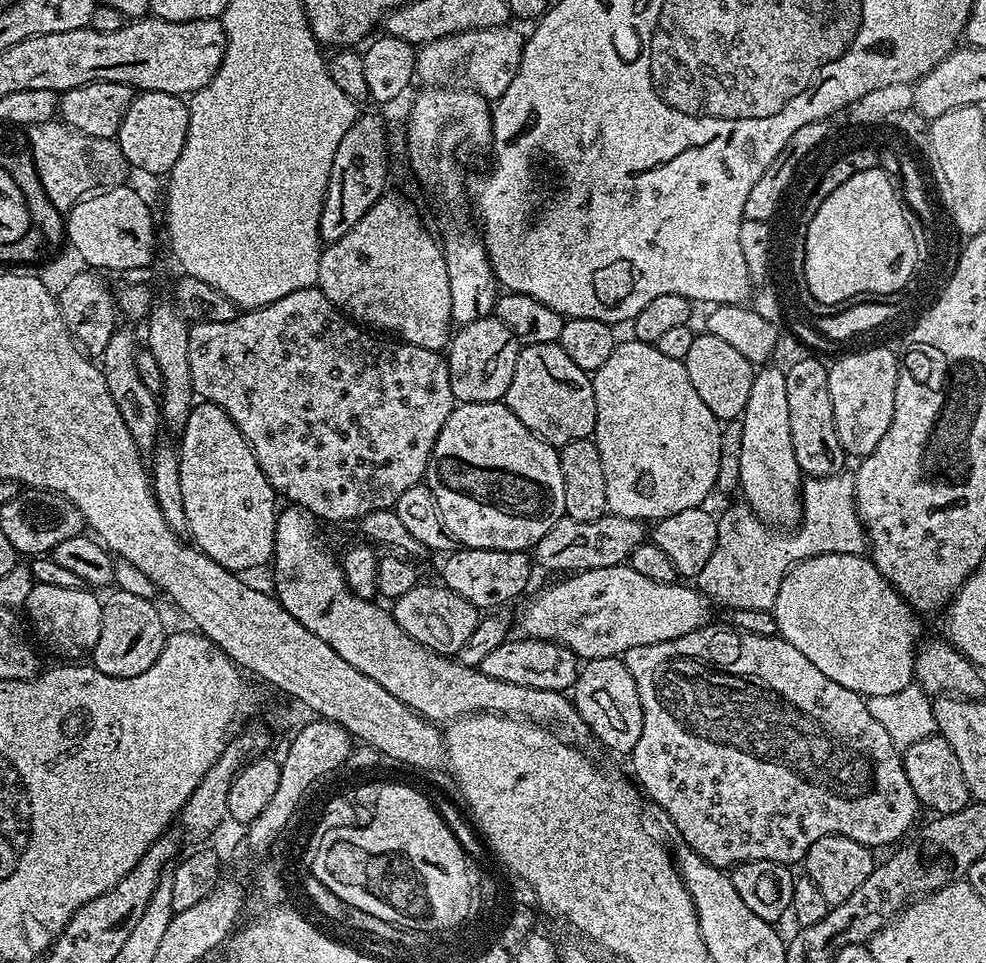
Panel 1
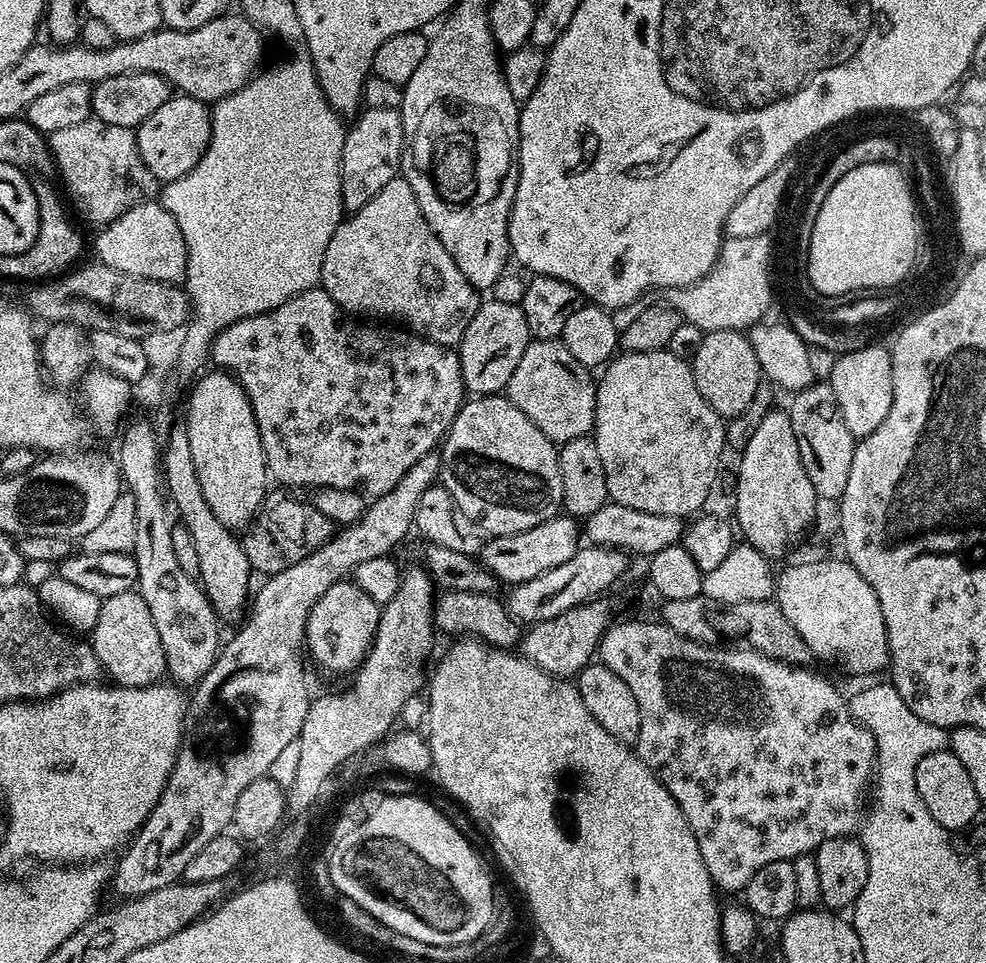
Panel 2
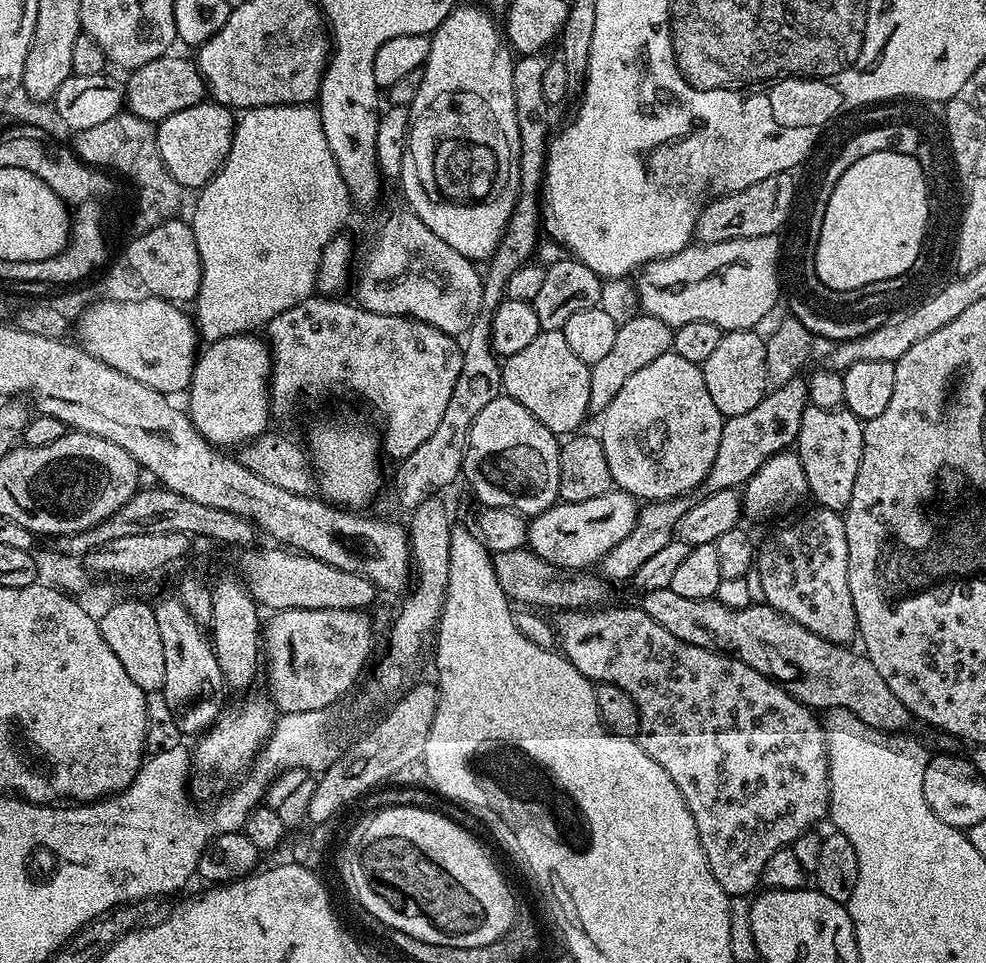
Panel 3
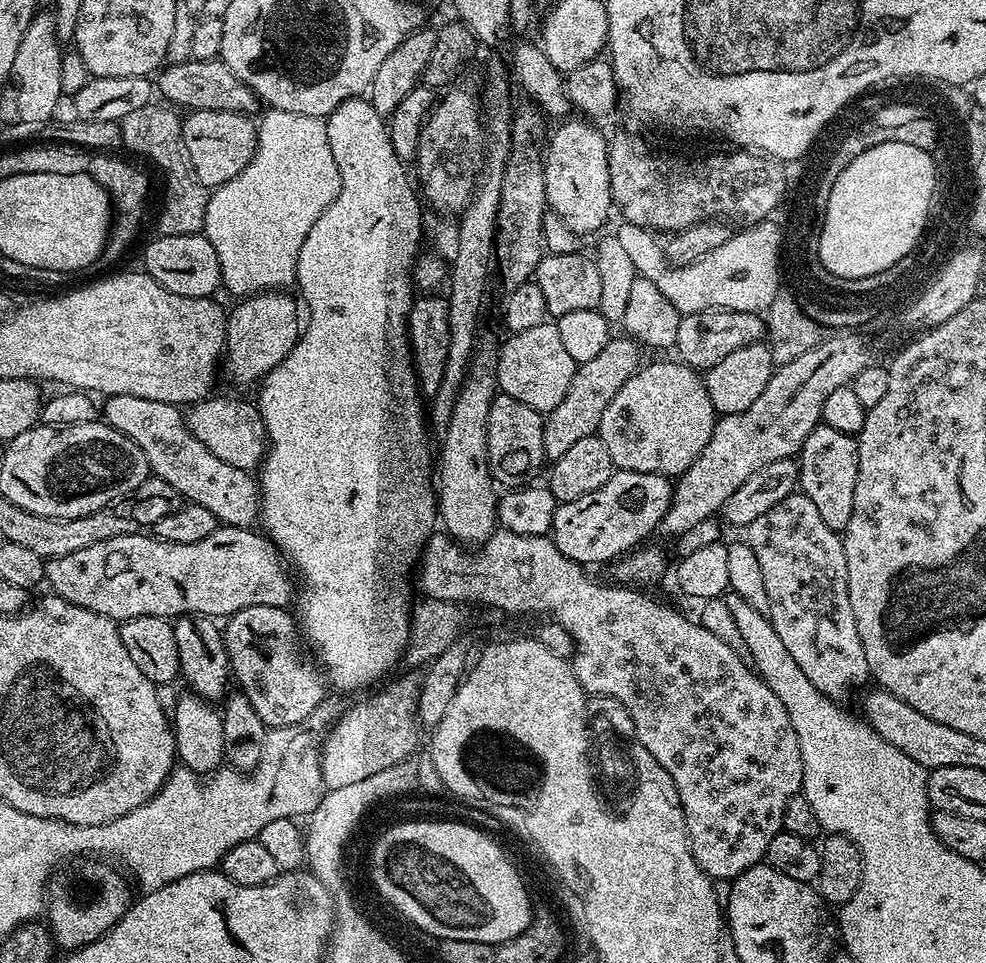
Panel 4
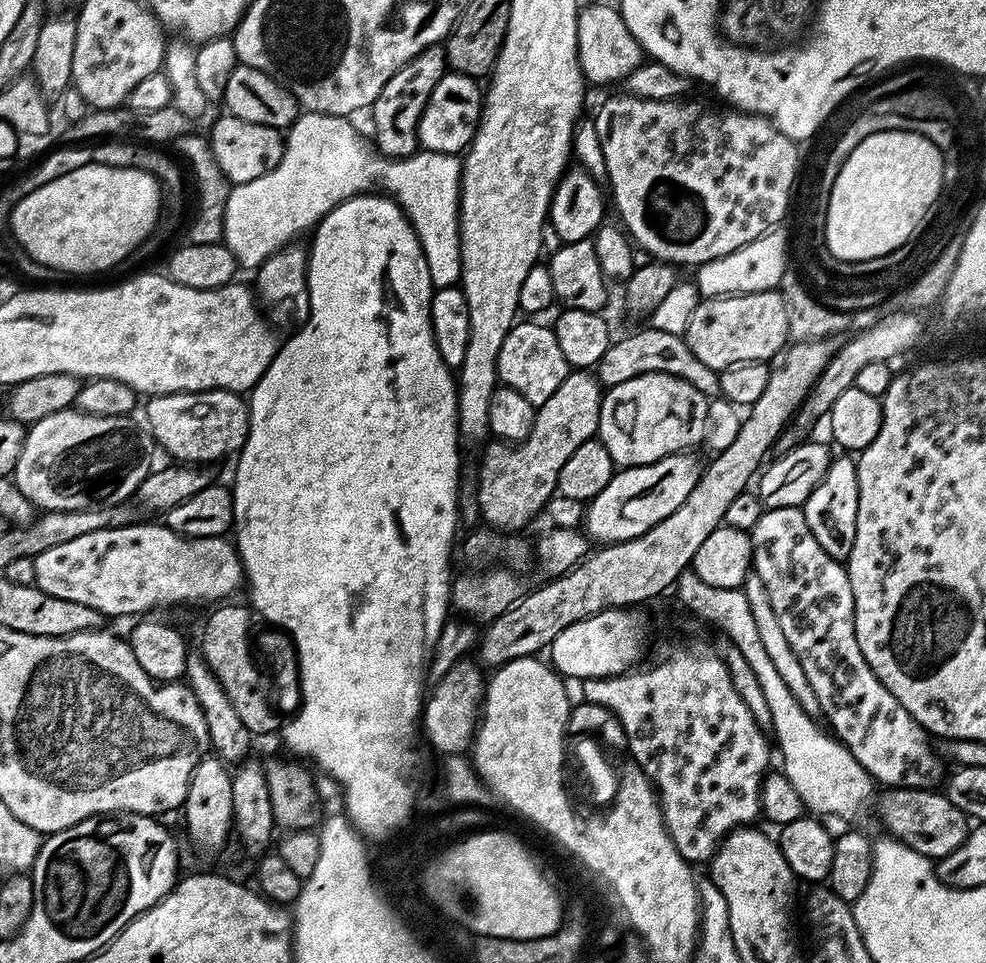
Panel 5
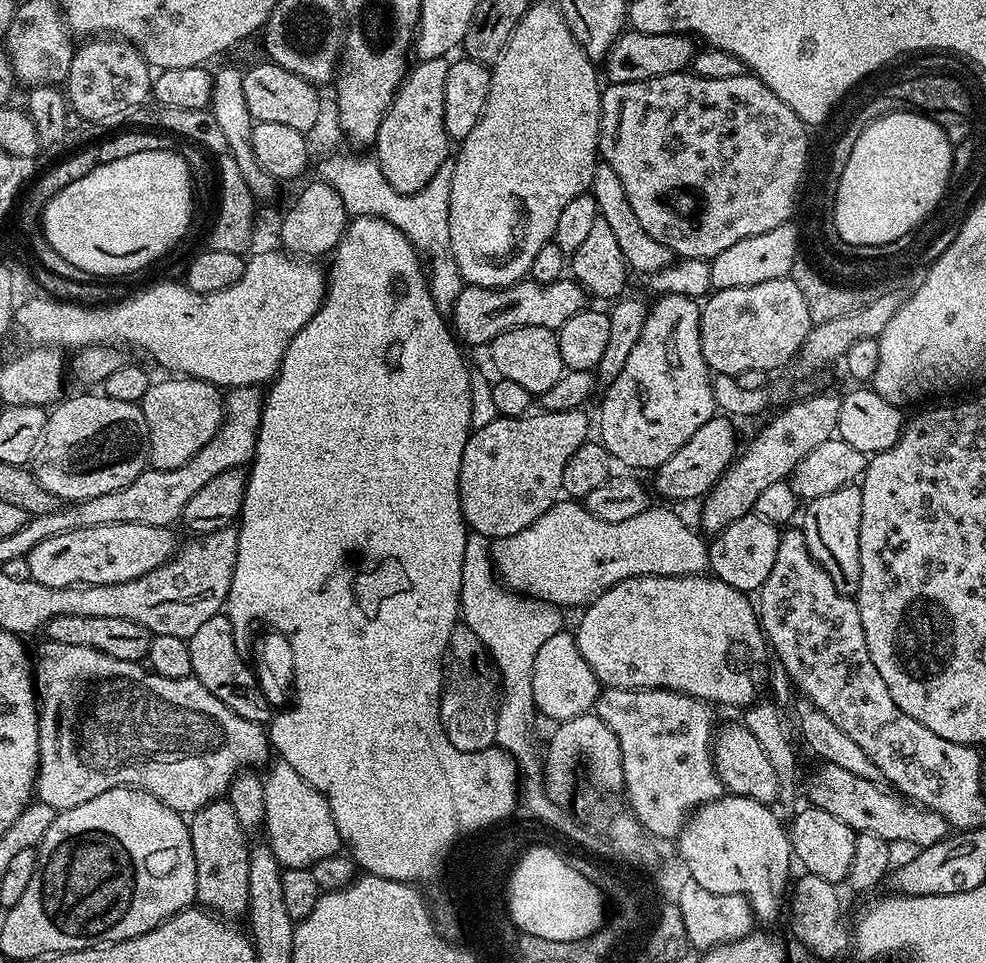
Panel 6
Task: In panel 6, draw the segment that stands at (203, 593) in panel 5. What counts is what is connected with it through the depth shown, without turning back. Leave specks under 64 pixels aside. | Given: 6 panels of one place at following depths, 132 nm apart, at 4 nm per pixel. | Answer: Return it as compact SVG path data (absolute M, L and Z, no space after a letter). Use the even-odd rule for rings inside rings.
M107 524L106 526L90 526L86 530L70 530L70 534L56 534L54 538L48 538L46 542L40 542L30 550L26 557L30 566L30 574L33 580L37 580L42 586L54 586L55 588L75 588L86 584L97 584L98 586L110 586L111 584L121 584L130 582L134 578L142 578L144 574L150 574L158 566L162 566L166 561L172 559L178 551L178 539L172 533L171 527L159 528L158 526L142 526L141 524Z

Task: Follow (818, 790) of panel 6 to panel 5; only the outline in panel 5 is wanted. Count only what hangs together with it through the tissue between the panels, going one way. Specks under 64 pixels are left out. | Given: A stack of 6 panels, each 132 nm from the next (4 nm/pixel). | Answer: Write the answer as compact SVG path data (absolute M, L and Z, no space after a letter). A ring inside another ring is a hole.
M888 788L875 797L874 812L880 815L880 824L893 840L918 850L918 854L935 862L958 850L970 831L970 817L943 791L930 788Z

